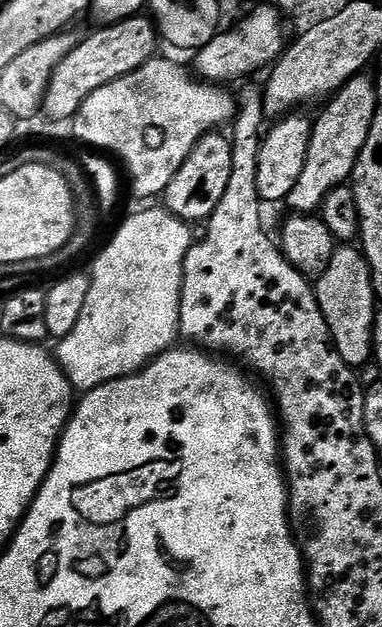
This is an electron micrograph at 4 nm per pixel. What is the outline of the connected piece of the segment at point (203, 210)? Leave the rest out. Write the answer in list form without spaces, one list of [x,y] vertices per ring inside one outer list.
[[[220,132],[206,133],[195,143],[191,155],[175,171],[175,179],[166,187],[163,194],[164,208],[174,213],[180,221],[194,223],[193,221],[208,222],[209,216],[223,199],[223,191],[227,191],[227,182],[231,177],[231,155],[233,146],[228,136],[220,137]]]

